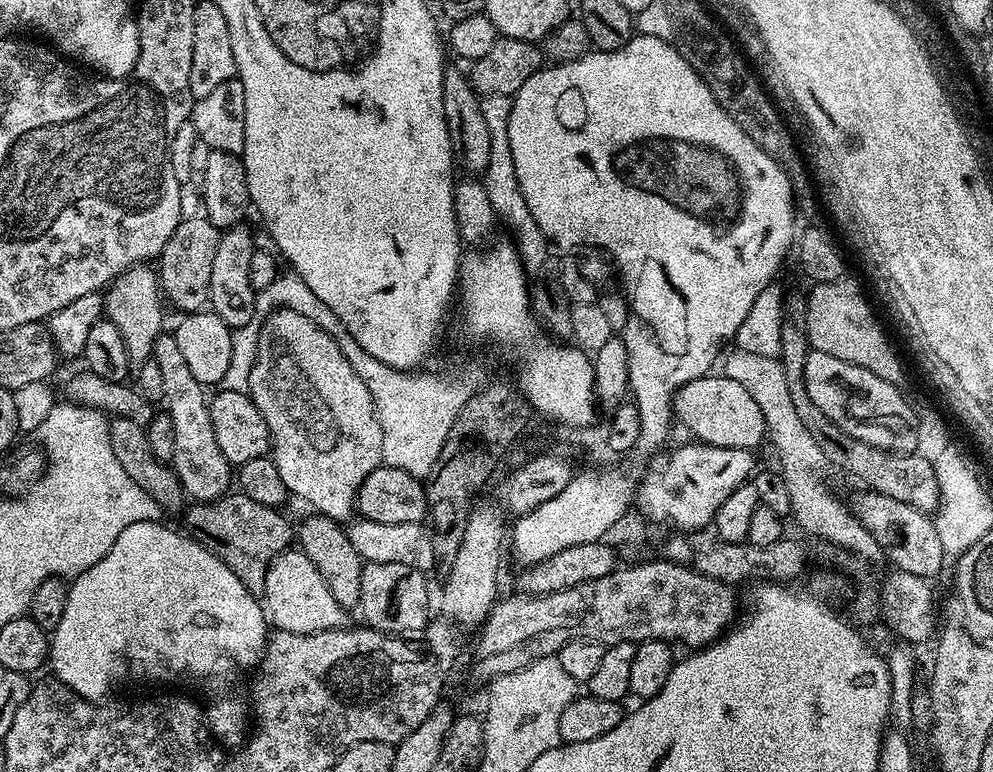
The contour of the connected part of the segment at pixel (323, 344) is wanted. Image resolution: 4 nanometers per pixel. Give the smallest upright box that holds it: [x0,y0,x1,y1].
[246,308,382,521]

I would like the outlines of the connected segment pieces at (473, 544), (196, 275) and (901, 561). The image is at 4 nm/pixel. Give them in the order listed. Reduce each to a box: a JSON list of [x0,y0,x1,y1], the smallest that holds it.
[[444,502,506,629],[158,216,221,313],[852,492,946,580]]

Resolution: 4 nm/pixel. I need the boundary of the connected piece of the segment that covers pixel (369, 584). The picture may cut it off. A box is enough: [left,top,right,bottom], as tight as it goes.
[358,562,428,634]

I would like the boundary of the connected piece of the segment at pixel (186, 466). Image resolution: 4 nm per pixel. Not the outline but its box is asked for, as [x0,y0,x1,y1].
[152,334,234,502]

